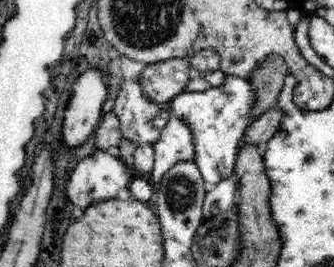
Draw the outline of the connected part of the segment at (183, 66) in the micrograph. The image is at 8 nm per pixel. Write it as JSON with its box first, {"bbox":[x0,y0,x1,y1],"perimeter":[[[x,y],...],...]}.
{"bbox":[138,58,190,102],"perimeter":[[[172,58],[147,64],[138,79],[142,93],[152,102],[169,102],[185,91],[190,80],[189,68],[188,58]]]}

